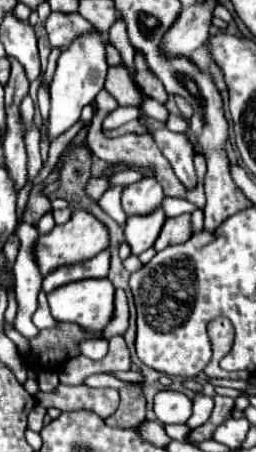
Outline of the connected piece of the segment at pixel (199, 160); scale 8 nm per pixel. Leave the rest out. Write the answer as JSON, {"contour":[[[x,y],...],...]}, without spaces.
{"contour":[[[102,89],[98,93],[94,102],[97,107],[97,112],[88,128],[85,145],[87,145],[87,149],[89,149],[95,157],[105,159],[105,161],[109,161],[109,163],[131,163],[131,165],[137,165],[137,167],[147,169],[147,171],[151,171],[151,169],[153,169],[153,171],[155,171],[157,181],[159,181],[159,183],[161,183],[161,187],[163,187],[165,197],[183,197],[183,199],[187,199],[187,201],[195,203],[197,207],[203,207],[203,203],[205,203],[203,177],[205,177],[205,171],[207,171],[207,161],[203,159],[203,155],[197,155],[197,157],[195,157],[195,171],[197,171],[197,177],[199,177],[199,185],[197,185],[197,189],[195,189],[195,191],[187,191],[187,189],[179,183],[179,179],[175,177],[175,173],[173,173],[173,169],[171,169],[169,161],[163,157],[163,153],[159,151],[159,147],[155,147],[155,143],[153,143],[151,135],[147,135],[147,133],[145,133],[145,135],[123,135],[123,137],[117,137],[117,139],[109,139],[109,137],[103,135],[103,119],[111,112],[111,110],[118,107],[118,103],[105,89]]]}

